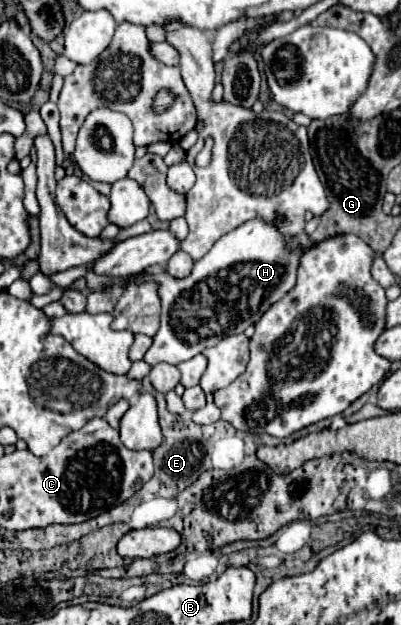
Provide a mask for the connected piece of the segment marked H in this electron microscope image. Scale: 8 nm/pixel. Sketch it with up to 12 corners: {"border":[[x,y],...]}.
{"border":[[253,219],[157,281],[143,359],[179,365],[295,285],[303,251]]}

